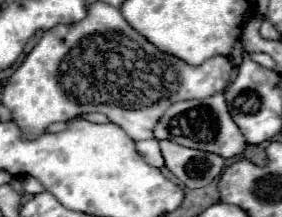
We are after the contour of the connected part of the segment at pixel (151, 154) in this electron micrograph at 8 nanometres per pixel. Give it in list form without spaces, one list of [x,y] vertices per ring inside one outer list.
[[[146,139],[146,141],[138,141],[136,143],[136,151],[140,153],[140,157],[154,165],[154,167],[162,167],[164,165],[164,159],[160,155],[160,147],[158,147],[158,141],[156,139]]]

